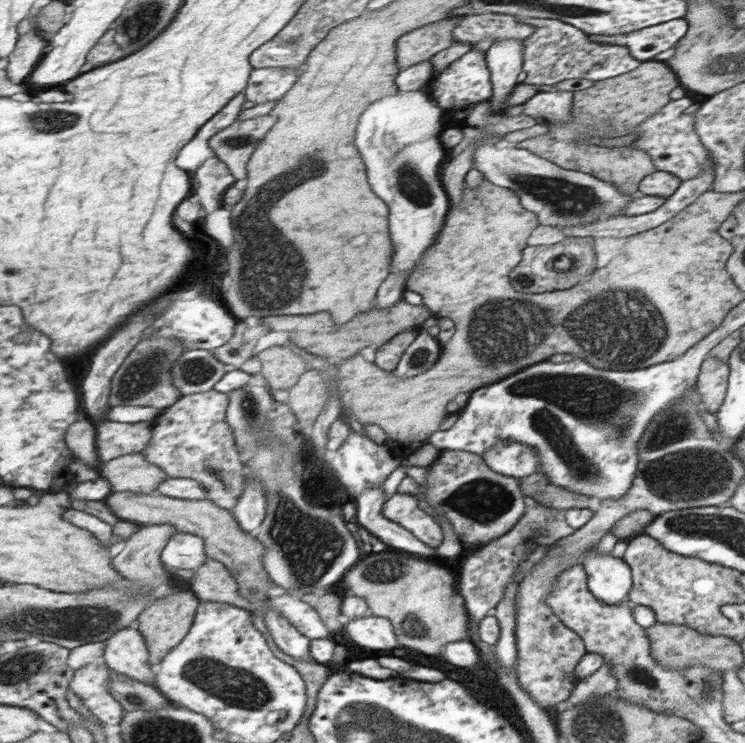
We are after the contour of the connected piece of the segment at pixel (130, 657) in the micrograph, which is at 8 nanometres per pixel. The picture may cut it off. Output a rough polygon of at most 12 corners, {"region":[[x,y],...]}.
{"region":[[142,628],[121,629],[107,644],[113,672],[157,686]]}

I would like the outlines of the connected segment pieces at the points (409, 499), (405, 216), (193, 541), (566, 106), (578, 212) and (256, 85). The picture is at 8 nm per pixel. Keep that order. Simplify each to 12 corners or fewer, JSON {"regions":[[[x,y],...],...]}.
{"regions":[[[394,493],[382,514],[432,548],[440,524],[413,495]],[[426,89],[376,100],[358,128],[390,204],[394,270],[420,275],[450,208],[443,109]],[[178,531],[163,552],[169,568],[196,571],[210,559],[203,536]],[[539,91],[523,113],[548,126],[574,122],[571,91]],[[482,143],[473,168],[541,226],[622,215],[635,199],[529,149]],[[253,68],[244,96],[257,105],[277,102],[298,68]]]}

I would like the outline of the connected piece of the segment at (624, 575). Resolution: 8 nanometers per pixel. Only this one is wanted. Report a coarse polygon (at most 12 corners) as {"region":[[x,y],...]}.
{"region":[[596,547],[582,557],[588,586],[610,605],[629,601],[623,559]]}

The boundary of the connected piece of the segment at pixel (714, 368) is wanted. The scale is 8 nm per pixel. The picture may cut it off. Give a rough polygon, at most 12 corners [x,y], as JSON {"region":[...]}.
{"region":[[702,363],[697,387],[705,410],[716,415],[728,394],[729,364]]}

